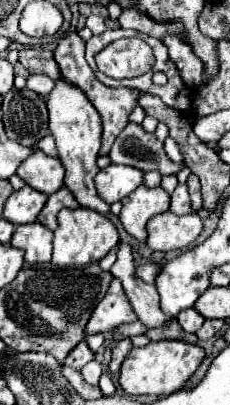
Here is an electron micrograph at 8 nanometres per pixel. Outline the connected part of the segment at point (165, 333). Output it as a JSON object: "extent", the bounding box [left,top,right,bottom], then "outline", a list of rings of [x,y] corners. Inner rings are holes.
{"extent":[147,318,197,344],"outline":[[[175,318],[169,324],[165,324],[165,328],[149,328],[147,336],[151,340],[183,340],[183,342],[189,342],[189,344],[197,344],[197,336],[195,334],[187,334],[177,324]]]}

